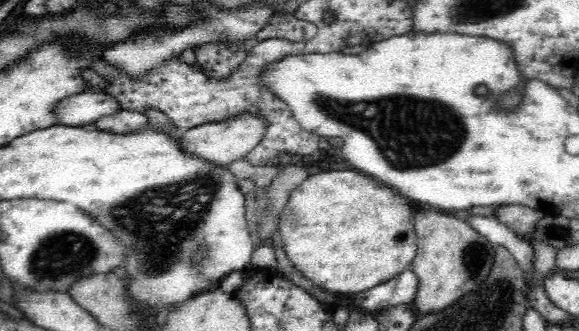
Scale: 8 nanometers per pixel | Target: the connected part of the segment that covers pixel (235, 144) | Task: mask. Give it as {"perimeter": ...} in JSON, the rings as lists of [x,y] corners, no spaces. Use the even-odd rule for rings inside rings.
{"perimeter":[[[241,112],[229,120],[223,122],[213,122],[213,124],[201,124],[197,128],[187,130],[183,136],[179,136],[179,146],[183,148],[183,152],[187,154],[195,154],[199,158],[203,158],[209,164],[215,166],[229,166],[235,160],[245,158],[263,138],[263,134],[267,132],[267,122],[263,116],[253,116],[247,112]]]}

